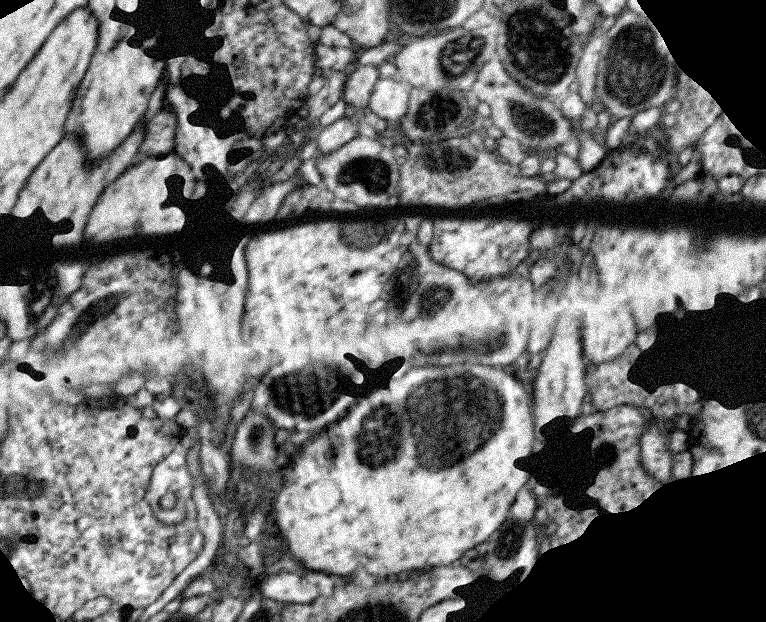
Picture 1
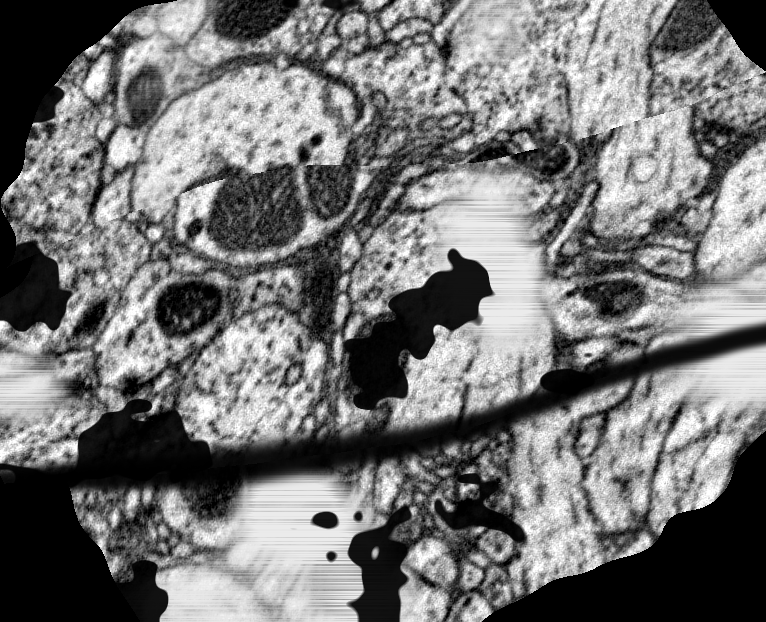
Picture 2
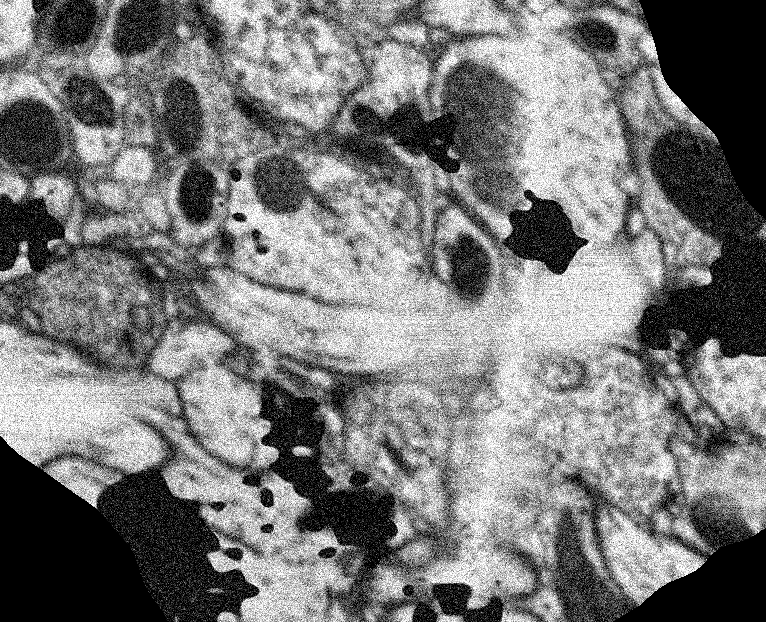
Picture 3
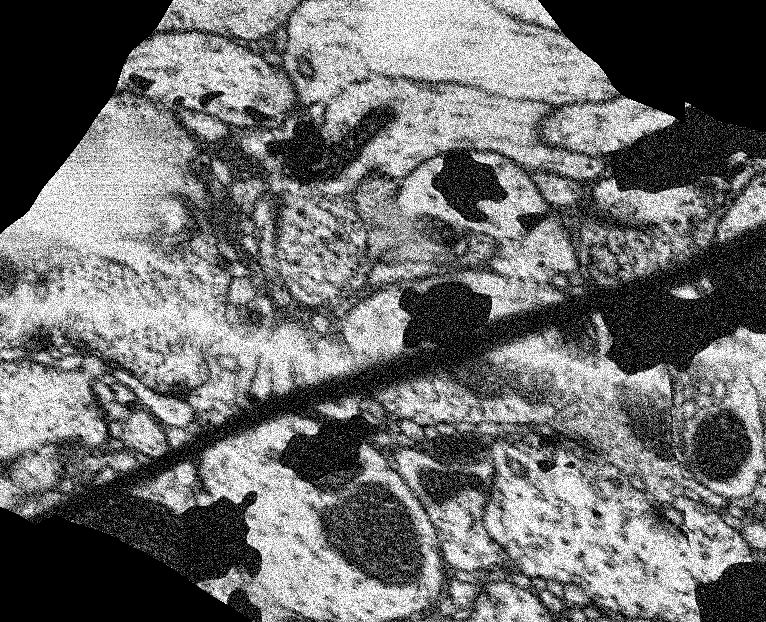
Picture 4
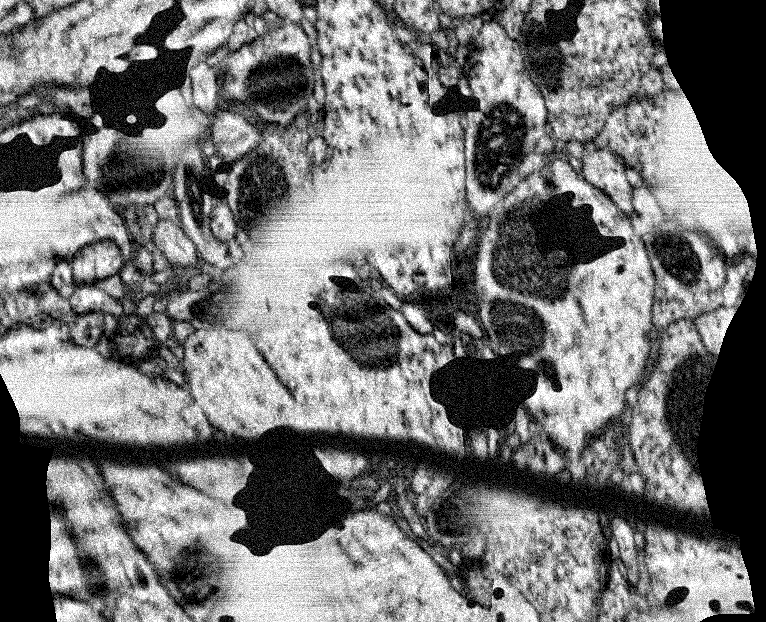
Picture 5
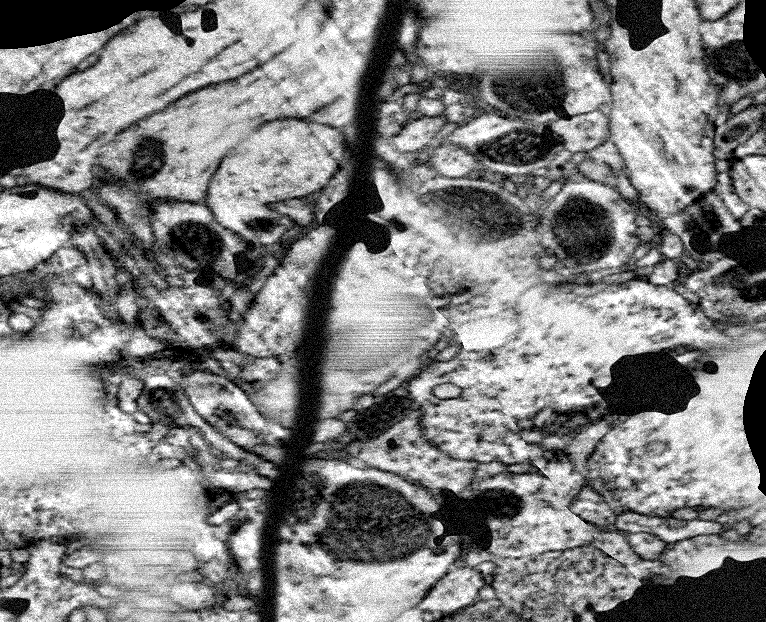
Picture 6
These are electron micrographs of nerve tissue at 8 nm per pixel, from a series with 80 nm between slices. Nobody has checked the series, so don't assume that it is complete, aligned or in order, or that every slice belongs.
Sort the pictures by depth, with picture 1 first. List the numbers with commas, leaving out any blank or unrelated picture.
1, 3, 4, 6, 2, 5

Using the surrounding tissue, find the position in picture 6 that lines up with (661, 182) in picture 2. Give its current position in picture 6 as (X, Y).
(83, 304)

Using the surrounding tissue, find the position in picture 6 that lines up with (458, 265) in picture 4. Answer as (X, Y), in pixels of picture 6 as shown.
(302, 238)

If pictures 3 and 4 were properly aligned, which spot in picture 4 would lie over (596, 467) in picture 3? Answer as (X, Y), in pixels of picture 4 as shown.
(114, 272)

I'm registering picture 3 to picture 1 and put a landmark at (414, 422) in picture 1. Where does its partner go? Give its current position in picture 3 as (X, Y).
(493, 155)

